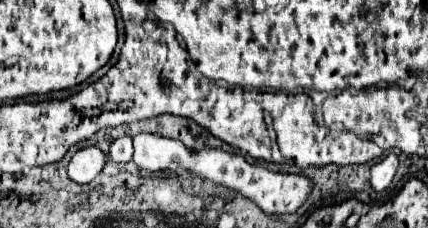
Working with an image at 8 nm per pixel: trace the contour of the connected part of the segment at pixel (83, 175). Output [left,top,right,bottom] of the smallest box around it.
[68,147,106,183]

